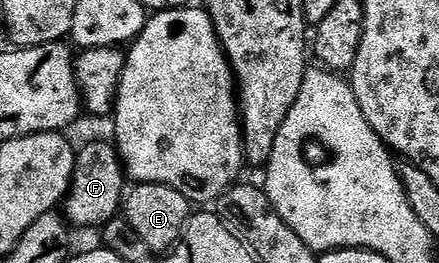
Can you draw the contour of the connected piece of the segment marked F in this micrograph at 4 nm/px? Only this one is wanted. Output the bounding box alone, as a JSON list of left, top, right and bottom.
[65,142,125,228]

